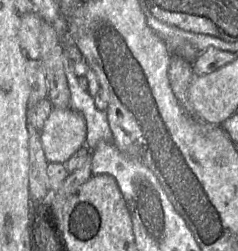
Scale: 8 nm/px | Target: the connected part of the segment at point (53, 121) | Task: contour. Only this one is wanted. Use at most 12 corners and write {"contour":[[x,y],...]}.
{"contour":[[53,108],[40,133],[48,163],[86,144],[81,113]]}

